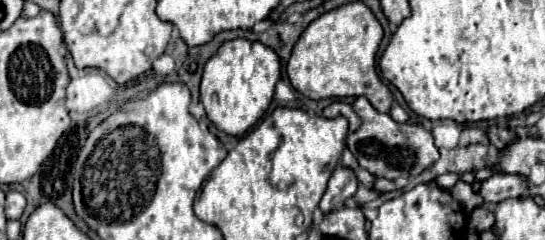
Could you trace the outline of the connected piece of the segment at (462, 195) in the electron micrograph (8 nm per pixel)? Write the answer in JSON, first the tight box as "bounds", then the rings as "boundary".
{"bounds":[450,180,484,213],"boundary":[[[461,180],[456,183],[450,192],[452,197],[462,205],[466,213],[484,205],[483,198],[472,189],[472,185]]]}

